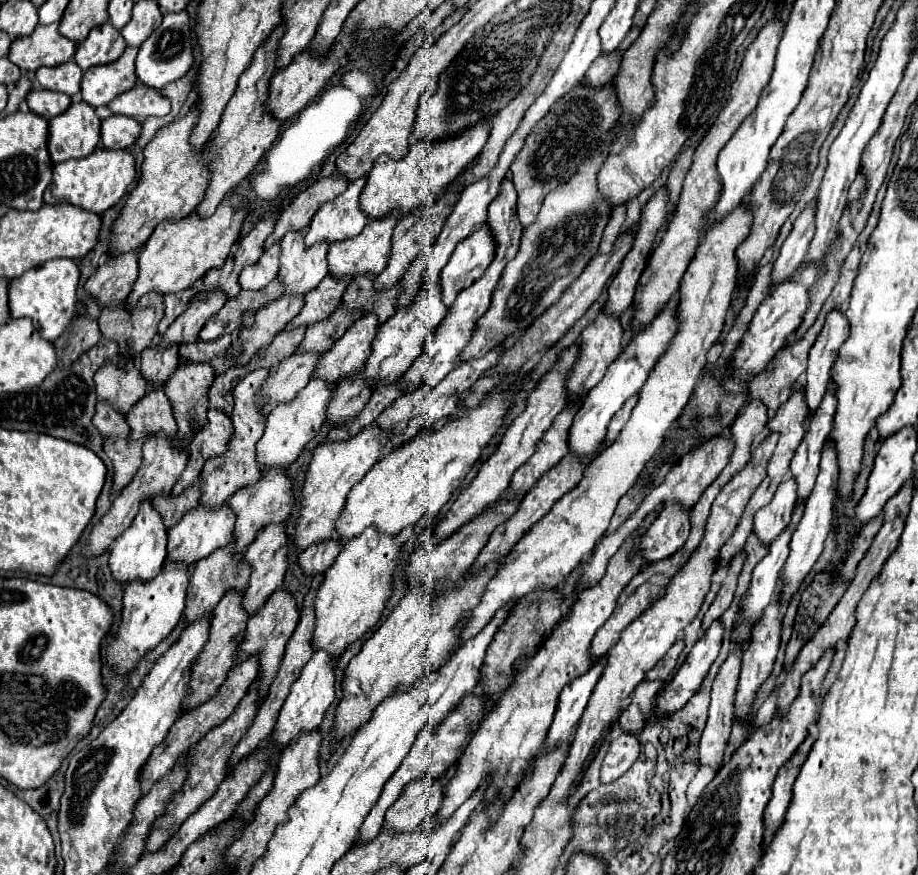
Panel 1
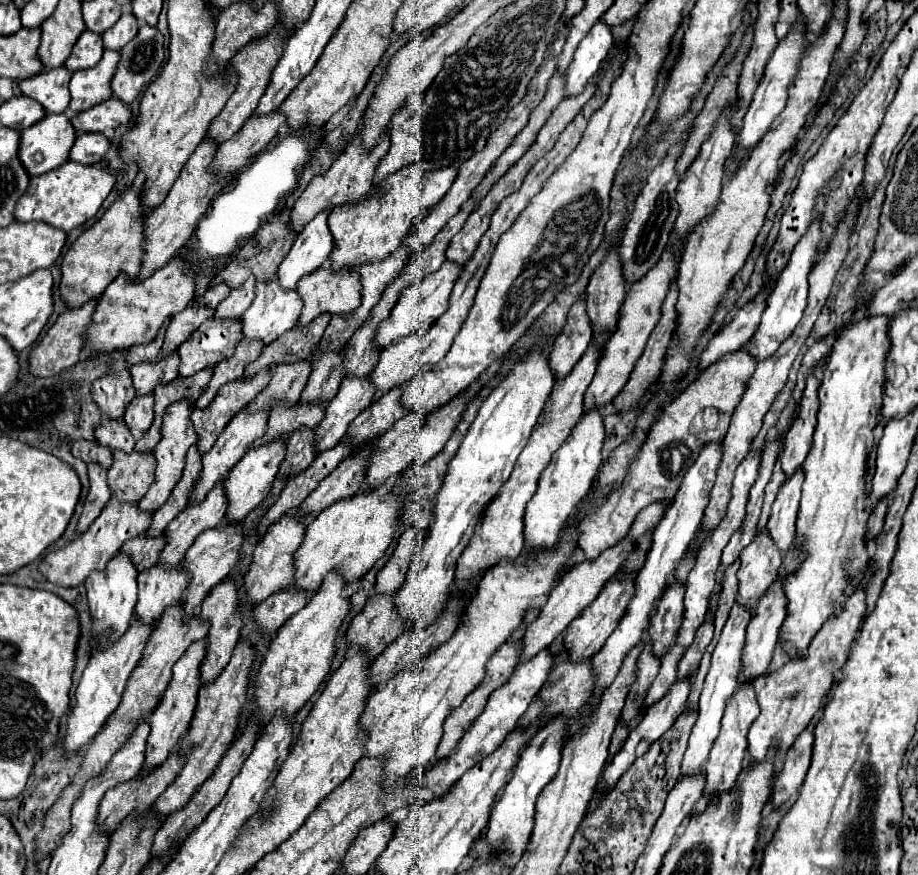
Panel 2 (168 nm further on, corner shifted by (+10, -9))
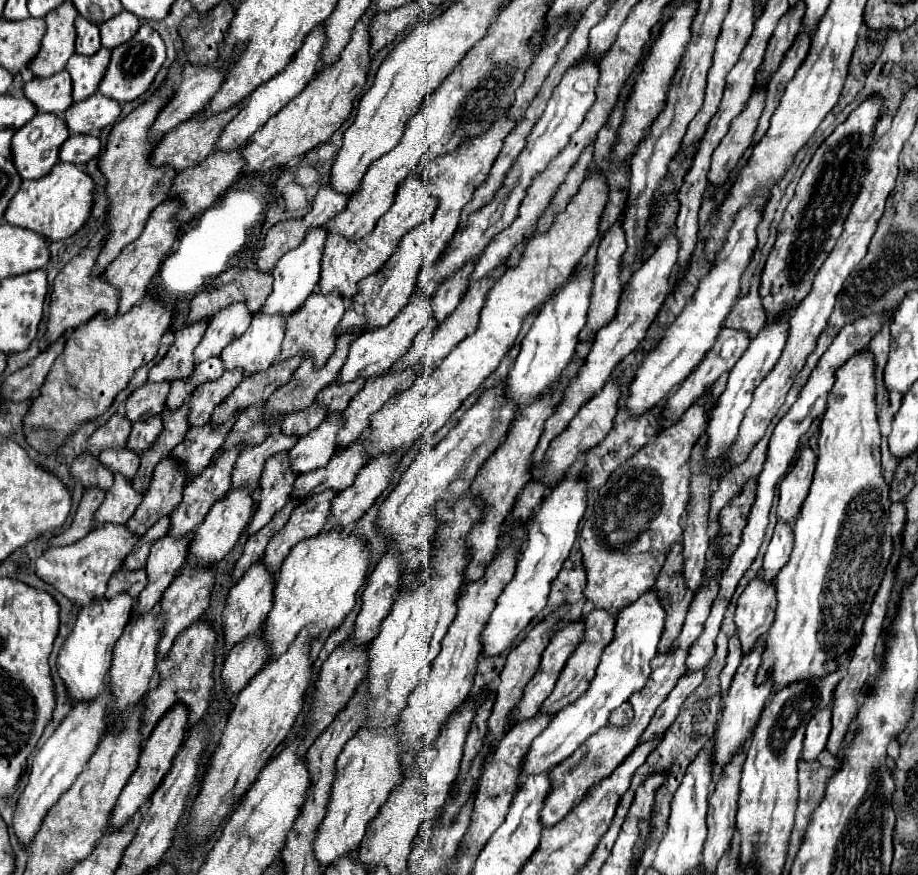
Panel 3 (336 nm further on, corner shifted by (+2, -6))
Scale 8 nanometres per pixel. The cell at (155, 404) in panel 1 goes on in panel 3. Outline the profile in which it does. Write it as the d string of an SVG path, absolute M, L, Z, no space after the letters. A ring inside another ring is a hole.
M115 475L113 487L107 491L107 497L99 511L95 513L95 525L101 523L127 523L127 519L135 513L139 503L143 501L143 493L135 491L127 479Z

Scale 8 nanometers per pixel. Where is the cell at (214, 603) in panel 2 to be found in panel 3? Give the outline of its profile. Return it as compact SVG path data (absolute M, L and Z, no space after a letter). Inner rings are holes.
M199 619L191 627L187 627L173 643L171 651L165 659L159 659L157 663L157 675L159 685L153 687L147 693L147 709L143 717L143 737L149 737L153 727L157 725L159 717L167 713L177 701L185 703L189 707L189 723L187 727L195 725L209 709L209 703L213 699L215 689L215 645L217 645L217 631L209 619Z

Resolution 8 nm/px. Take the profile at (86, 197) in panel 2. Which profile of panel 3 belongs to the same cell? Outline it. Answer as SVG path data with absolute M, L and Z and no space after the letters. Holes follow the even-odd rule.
M57 163L49 175L33 181L23 181L17 195L11 199L5 219L15 227L25 227L37 231L51 241L65 239L79 231L91 217L95 201L95 181L89 173L81 171L73 163Z

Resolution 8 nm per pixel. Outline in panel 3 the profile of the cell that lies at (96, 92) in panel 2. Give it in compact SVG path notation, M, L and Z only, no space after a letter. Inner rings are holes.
M105 47L91 57L73 55L67 63L67 71L73 79L73 99L83 101L91 97L99 89L99 79L103 79L103 71L107 71L107 63L111 61L111 51Z

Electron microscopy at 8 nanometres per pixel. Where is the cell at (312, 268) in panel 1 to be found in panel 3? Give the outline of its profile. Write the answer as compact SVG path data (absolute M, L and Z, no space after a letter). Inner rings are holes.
M257 311L251 327L221 353L225 369L243 367L249 375L267 369L279 357L285 323L287 317L283 315L259 315Z

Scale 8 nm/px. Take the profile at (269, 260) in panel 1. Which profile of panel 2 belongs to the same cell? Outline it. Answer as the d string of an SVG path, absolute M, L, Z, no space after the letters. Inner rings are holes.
M249 278L241 288L231 290L231 294L215 308L215 318L231 318L237 320L241 318L243 310L247 310L247 306L251 304L255 292L255 278Z

